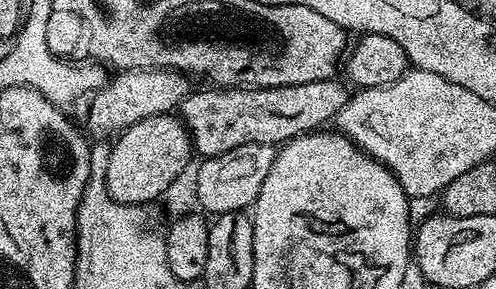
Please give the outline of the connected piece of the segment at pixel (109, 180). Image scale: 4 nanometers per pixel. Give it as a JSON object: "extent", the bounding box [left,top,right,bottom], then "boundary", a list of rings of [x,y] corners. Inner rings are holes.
{"extent":[106,113,194,206],"boundary":[[[175,113],[146,116],[146,120],[138,120],[116,140],[111,143],[106,164],[106,188],[122,204],[144,206],[154,201],[179,180],[188,161],[194,158],[192,137]]]}

